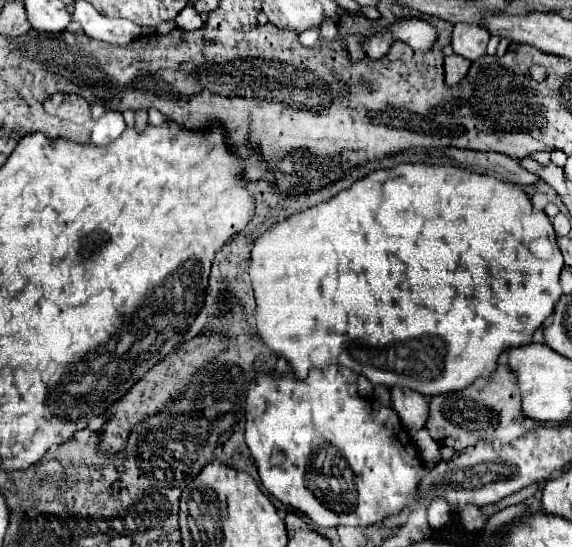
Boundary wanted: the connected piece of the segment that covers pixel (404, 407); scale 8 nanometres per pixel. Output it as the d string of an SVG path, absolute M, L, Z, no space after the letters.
M393 387L391 389L391 403L397 411L403 427L413 435L415 431L423 429L429 417L429 401L421 393L413 393L411 389Z

